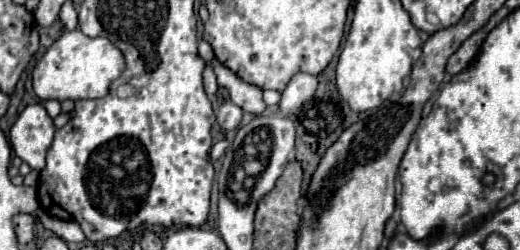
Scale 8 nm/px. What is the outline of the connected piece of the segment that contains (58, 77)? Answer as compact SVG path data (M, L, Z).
M78 29L64 31L42 55L32 71L34 93L40 101L78 101L78 99L98 99L108 93L110 83L124 71L122 53L104 37L88 37Z

